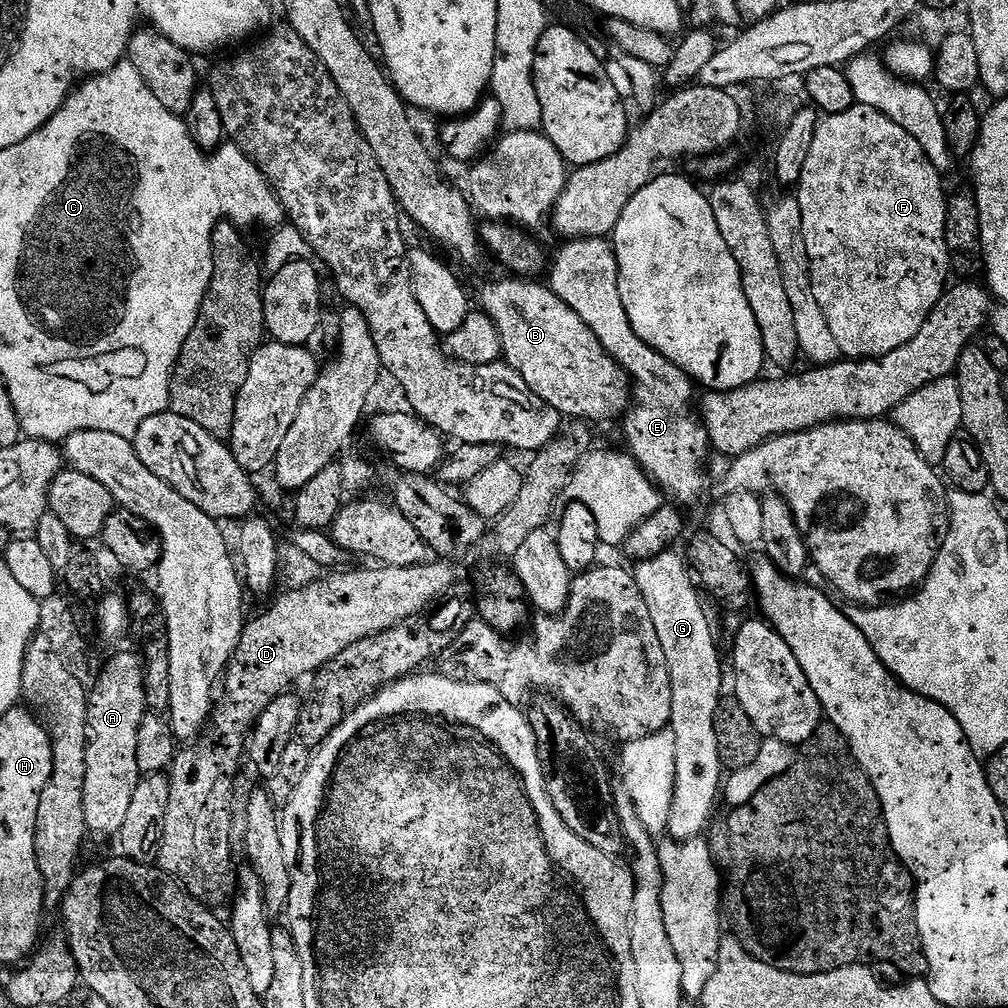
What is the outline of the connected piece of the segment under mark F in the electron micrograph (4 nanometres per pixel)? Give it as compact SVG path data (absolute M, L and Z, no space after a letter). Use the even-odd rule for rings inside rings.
M856 103L853 108L846 110L846 114L834 114L821 119L814 134L814 142L810 142L810 154L806 154L806 167L802 170L795 198L802 210L802 234L806 238L806 254L810 254L814 298L818 298L818 306L822 306L822 314L826 314L826 322L830 322L830 330L845 357L885 356L890 354L890 350L898 350L898 346L906 346L906 342L910 342L910 338L914 338L914 334L922 330L922 322L926 322L936 303L944 297L949 283L948 276L950 277L944 237L948 196L944 192L944 180L940 176L943 176L941 169L936 168L930 158L926 158L926 150L922 150L922 146L918 146L918 142L914 142L914 138L910 138L910 134L906 134L906 130L902 130L898 122L870 106Z

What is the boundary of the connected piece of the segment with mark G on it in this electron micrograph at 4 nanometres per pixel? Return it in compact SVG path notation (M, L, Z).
M669 550L641 560L635 565L634 575L642 598L646 598L646 610L650 610L670 670L670 730L676 739L676 777L667 835L674 840L695 840L705 835L704 827L711 822L716 800L718 804L722 792L716 715L722 699L720 691L724 688L724 668L720 665L720 648L716 645L708 612L700 601L701 589L685 557L681 553L680 556L676 550Z

